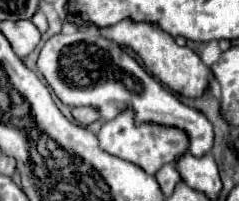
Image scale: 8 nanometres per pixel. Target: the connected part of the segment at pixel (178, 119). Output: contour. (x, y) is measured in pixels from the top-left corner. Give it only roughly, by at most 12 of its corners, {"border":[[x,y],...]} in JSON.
{"border":[[95,31],[53,35],[37,67],[69,107],[213,147],[213,125],[185,107],[117,43]]}

